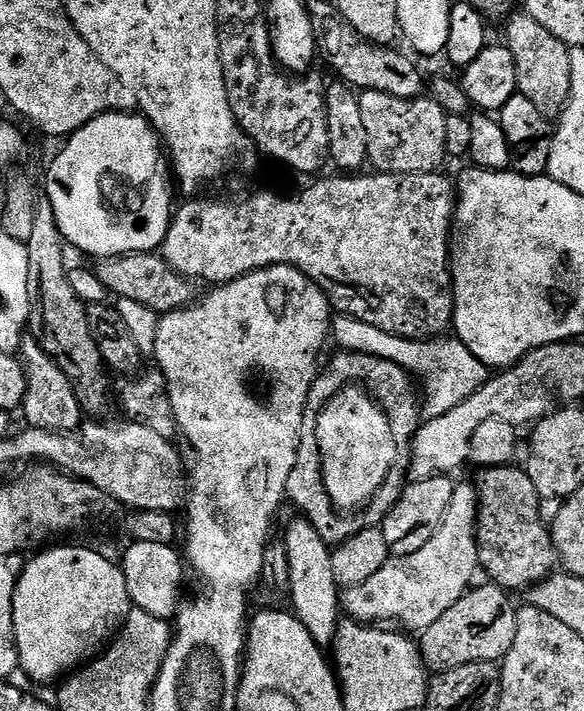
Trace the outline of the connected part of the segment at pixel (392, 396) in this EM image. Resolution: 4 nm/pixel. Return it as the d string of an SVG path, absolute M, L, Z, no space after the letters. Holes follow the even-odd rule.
M343 350L337 351L337 356L329 362L328 365L323 365L322 371L317 375L316 380L312 383L312 389L310 394L307 395L306 410L303 411L303 429L300 431L299 448L296 451L294 469L290 470L290 477L286 482L285 497L287 501L291 502L301 511L299 512L306 520L310 521L316 530L318 530L319 536L329 546L339 546L349 540L350 537L358 535L364 529L379 527L387 512L392 509L396 504L398 498L404 492L404 489L408 484L408 468L411 455L411 444L413 437L416 436L417 430L422 423L422 400L418 395L417 385L414 383L414 377L409 374L402 366L398 366L394 362L390 362L386 358L374 358L374 354L358 354L357 352L346 352ZM359 382L367 388L369 393L374 395L376 402L381 406L387 419L392 432L392 438L395 440L395 454L397 460L392 463L391 473L387 475L383 483L378 488L376 494L366 506L357 509L353 512L348 512L340 515L334 512L331 499L324 496L324 484L322 480L321 470L321 454L316 440L315 428L317 426L317 420L324 407L329 403L332 397L336 396L345 387L355 385Z

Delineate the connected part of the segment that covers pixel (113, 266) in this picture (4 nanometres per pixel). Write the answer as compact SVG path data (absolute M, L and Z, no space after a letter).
M129 252L127 256L105 256L95 261L94 267L98 278L102 278L102 286L106 286L113 297L138 302L157 314L187 308L198 296L197 285L178 274L165 262L163 255L156 252Z

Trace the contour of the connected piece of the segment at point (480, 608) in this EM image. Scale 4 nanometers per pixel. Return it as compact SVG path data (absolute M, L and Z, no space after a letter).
M484 582L481 588L476 586L465 592L463 598L454 602L454 606L450 606L450 610L446 610L446 614L442 614L442 618L438 618L438 622L434 622L434 626L430 626L424 632L419 633L418 647L424 661L424 667L439 674L454 670L458 666L466 666L470 662L491 664L503 661L504 656L514 646L518 611L517 605L512 605L512 600L508 596L511 595L499 584L491 582Z

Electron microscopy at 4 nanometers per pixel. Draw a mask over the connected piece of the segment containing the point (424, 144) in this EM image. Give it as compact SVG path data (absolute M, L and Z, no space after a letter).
M381 92L359 93L366 125L368 158L376 172L435 172L446 160L446 122L442 106L431 98L407 100Z

